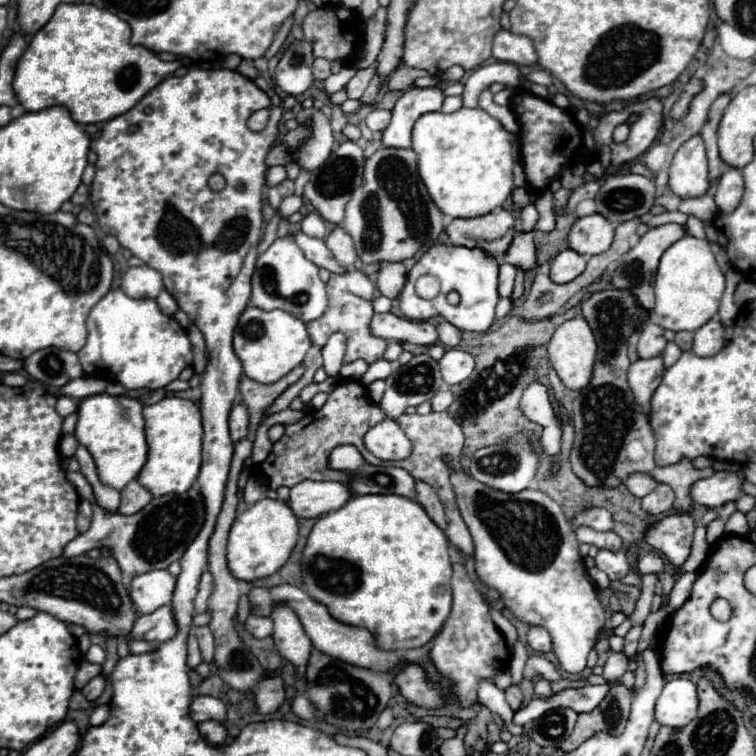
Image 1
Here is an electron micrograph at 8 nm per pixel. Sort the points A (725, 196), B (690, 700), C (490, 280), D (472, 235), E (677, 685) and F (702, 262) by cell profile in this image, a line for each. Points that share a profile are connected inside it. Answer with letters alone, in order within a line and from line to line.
A
B E
C
D
F

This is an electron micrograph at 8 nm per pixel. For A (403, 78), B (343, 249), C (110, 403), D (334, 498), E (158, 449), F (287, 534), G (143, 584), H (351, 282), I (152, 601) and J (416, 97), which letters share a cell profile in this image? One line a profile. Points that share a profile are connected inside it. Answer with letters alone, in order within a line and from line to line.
A
B
C
D
E
F
G I
H
J

